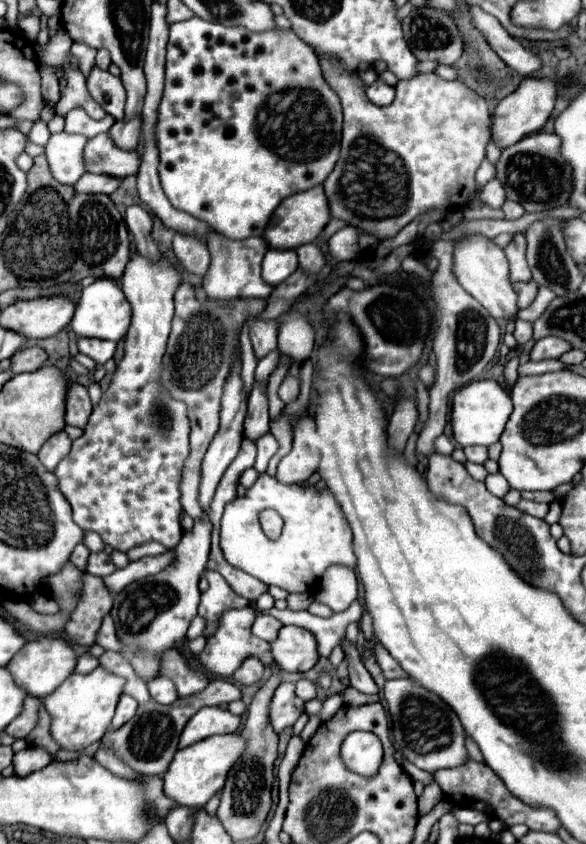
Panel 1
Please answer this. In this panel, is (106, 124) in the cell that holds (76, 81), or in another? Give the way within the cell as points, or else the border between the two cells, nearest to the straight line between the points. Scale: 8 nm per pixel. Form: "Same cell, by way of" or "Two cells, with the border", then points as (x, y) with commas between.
Two cells, with the border (66, 116), (70, 110), (77, 107), (82, 107), (90, 118), (97, 121), (103, 120), (107, 115)

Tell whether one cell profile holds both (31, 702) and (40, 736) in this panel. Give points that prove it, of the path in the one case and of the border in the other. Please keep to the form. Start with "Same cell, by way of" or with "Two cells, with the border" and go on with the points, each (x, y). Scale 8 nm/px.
Two cells, with the border (26, 739), (28, 737), (28, 734), (31, 734), (32, 730), (34, 730), (34, 728), (36, 728), (36, 726), (38, 725), (39, 711), (42, 706)

